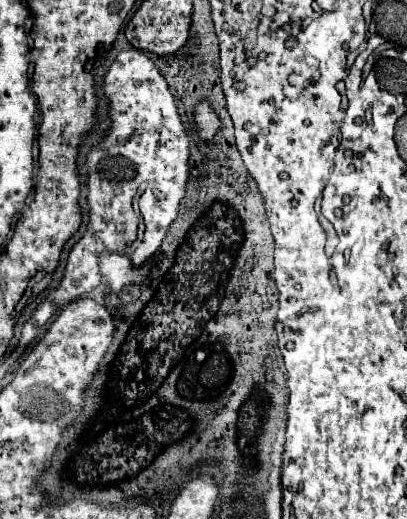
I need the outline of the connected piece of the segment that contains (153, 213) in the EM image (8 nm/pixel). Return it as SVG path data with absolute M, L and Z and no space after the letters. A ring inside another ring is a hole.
M139 50L119 52L117 58L113 60L109 72L103 76L103 94L109 100L111 128L107 130L105 138L101 142L97 142L93 146L93 150L89 150L89 154L85 156L85 166L89 168L89 174L87 174L89 224L87 224L83 238L77 244L73 244L73 248L69 252L63 280L59 282L59 286L55 290L51 290L47 294L47 298L37 306L37 310L31 314L31 318L23 324L21 340L18 345L19 350L23 350L29 342L33 342L37 338L39 328L53 316L53 312L57 308L67 304L71 298L91 292L101 282L97 260L103 250L125 254L125 250L129 246L131 254L125 254L125 256L129 256L135 266L141 266L143 260L147 260L151 254L155 254L155 250L161 246L161 242L165 238L169 224L177 218L177 208L179 208L179 202L185 194L185 182L189 178L189 168L187 168L189 138L187 138L181 118L177 114L173 94L169 92L163 76L159 74L159 70L151 62L151 58ZM137 190L139 190L139 202L135 202L135 210L133 210L133 196L137 194Z

